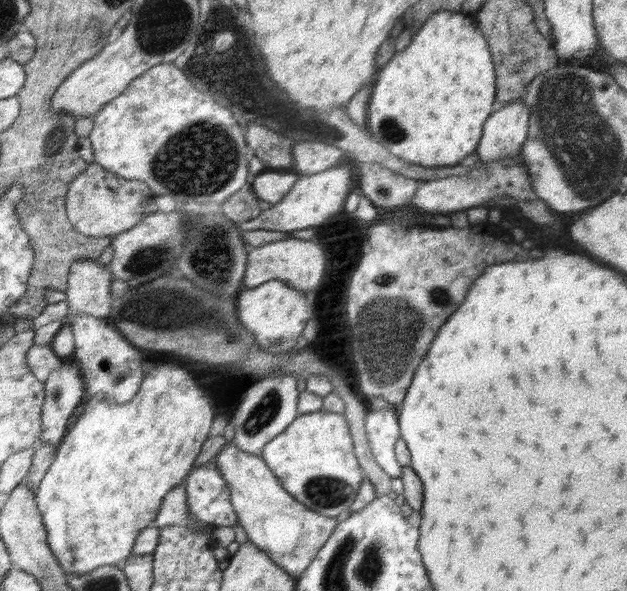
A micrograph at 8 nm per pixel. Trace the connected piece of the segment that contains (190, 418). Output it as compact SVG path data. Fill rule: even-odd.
M159 358L153 361L152 370L128 402L88 402L57 446L56 460L35 492L38 510L48 529L49 546L65 572L86 574L104 565L120 565L121 560L130 558L136 537L156 519L166 495L189 475L208 438L215 413L210 393L176 363Z

